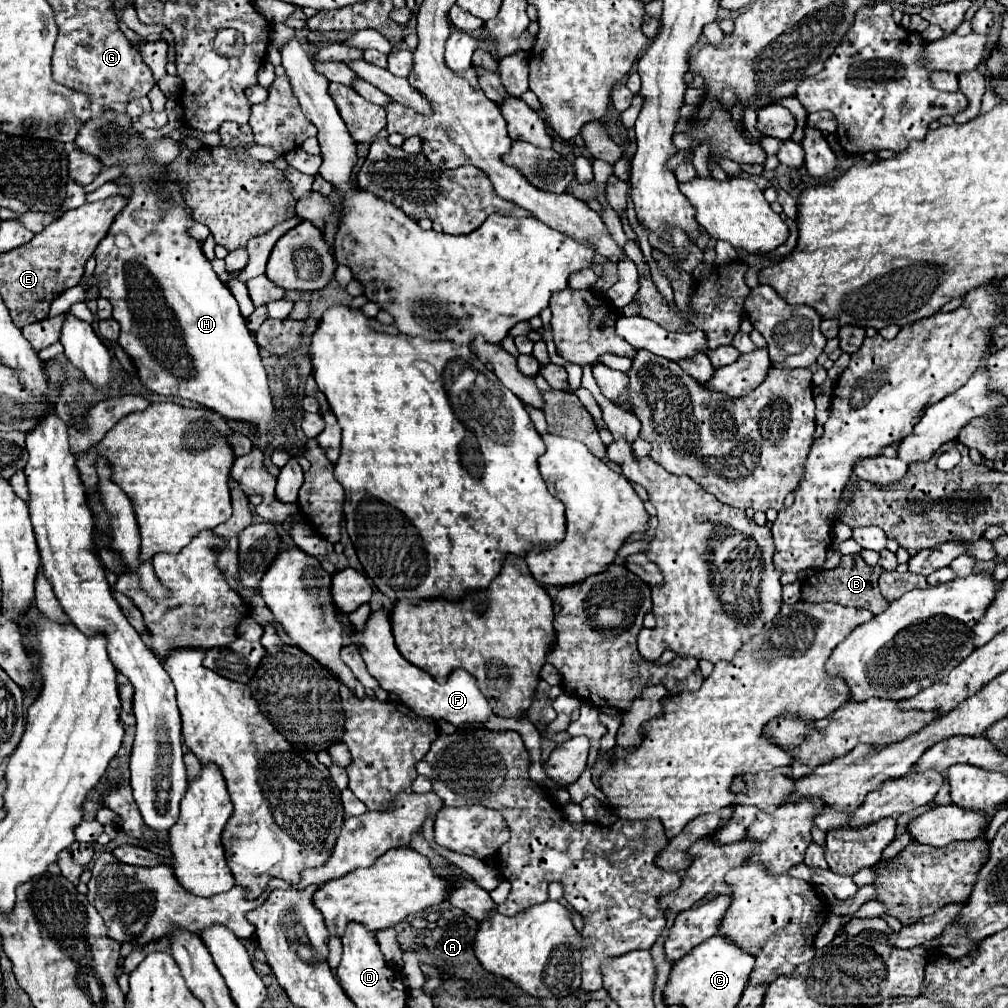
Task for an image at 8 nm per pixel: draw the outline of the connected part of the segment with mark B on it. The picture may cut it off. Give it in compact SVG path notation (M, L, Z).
M859 553L845 555L845 557L841 557L841 563L835 569L817 571L815 575L803 579L801 599L807 603L831 601L831 603L839 603L839 605L847 605L847 607L849 605L863 607L863 609L869 609L873 615L877 615L889 607L889 603L885 601L885 597L881 595L881 591L877 587L877 579L879 579L881 571L883 569L879 565L867 565Z

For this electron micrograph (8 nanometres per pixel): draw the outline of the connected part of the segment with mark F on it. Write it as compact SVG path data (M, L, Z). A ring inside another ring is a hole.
M383 609L371 613L361 631L351 633L351 643L359 647L359 653L365 661L369 673L379 681L381 689L385 689L389 695L397 695L399 701L405 703L413 713L431 717L435 721L445 719L457 727L463 723L483 723L485 719L495 715L489 701L479 693L475 677L467 675L467 671L457 669L449 675L449 679L445 683L437 683L423 669L405 661L393 643L389 615Z

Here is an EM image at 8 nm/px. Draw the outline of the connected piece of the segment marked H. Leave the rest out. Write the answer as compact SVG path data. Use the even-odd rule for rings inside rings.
M93 109L93 115L75 139L75 147L87 155L95 155L103 169L109 169L115 163L125 165L121 177L129 179L127 185L131 187L131 195L127 197L127 205L115 217L107 237L95 251L95 281L99 281L99 297L109 299L113 305L113 319L121 325L119 345L133 359L141 383L159 395L179 395L181 399L195 401L227 419L251 423L259 433L267 433L275 411L257 343L247 329L245 317L229 287L213 271L199 241L187 233L193 227L193 217L179 193L179 185L167 175L167 167L153 159L149 143L141 137L133 119L123 111Z

